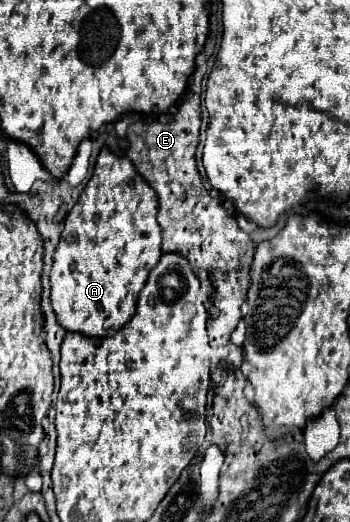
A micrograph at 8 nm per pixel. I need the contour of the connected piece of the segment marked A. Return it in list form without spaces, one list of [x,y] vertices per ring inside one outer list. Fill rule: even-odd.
[[[101,148],[97,164],[95,164],[95,172],[93,172],[91,180],[87,182],[85,190],[81,192],[77,204],[73,206],[73,210],[65,218],[65,228],[63,228],[63,234],[61,234],[61,242],[59,242],[59,246],[57,246],[55,254],[53,254],[53,268],[51,268],[51,278],[49,278],[51,280],[51,306],[55,310],[57,322],[67,332],[79,332],[79,334],[89,336],[89,338],[103,338],[107,334],[107,330],[121,330],[129,322],[129,318],[135,314],[137,298],[139,298],[141,288],[147,282],[149,270],[153,270],[157,266],[159,258],[161,258],[161,228],[159,228],[159,222],[157,222],[157,196],[143,182],[145,180],[135,172],[135,166],[127,158],[115,156],[113,152],[109,152],[109,148]]]

